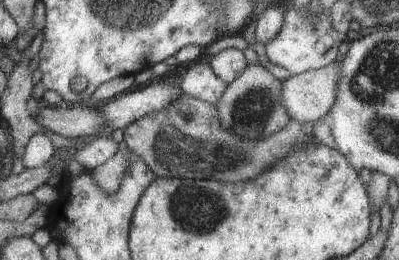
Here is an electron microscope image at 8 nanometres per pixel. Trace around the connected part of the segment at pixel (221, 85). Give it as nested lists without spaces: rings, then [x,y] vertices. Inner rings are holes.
[[[198,63],[185,71],[182,77],[180,89],[196,99],[205,101],[215,106],[225,93],[228,84],[223,79],[217,77],[211,69],[211,65]]]

